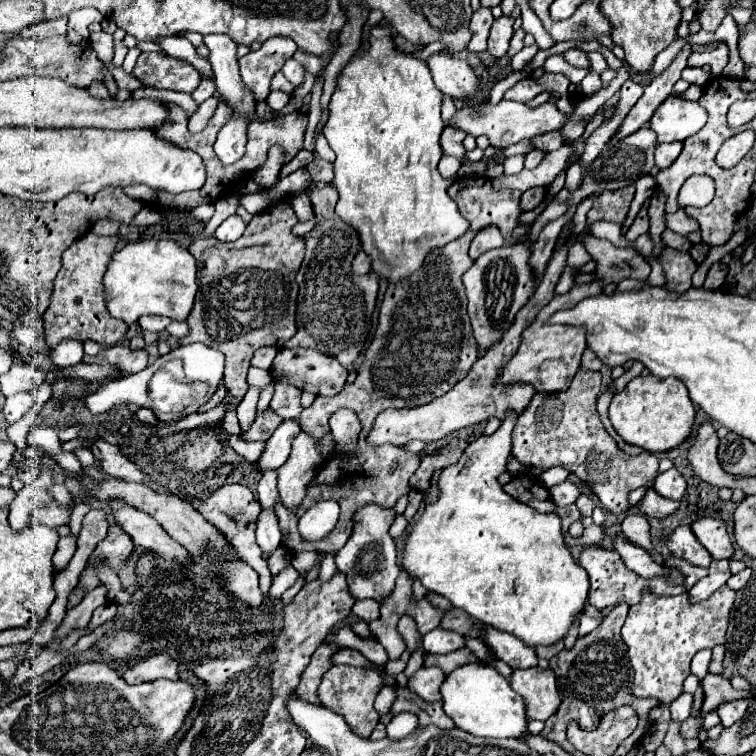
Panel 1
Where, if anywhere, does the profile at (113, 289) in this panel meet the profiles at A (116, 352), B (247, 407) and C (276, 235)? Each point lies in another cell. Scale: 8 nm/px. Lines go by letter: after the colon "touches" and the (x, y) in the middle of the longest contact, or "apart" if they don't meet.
A: apart
B: apart
C: touches (196, 293)

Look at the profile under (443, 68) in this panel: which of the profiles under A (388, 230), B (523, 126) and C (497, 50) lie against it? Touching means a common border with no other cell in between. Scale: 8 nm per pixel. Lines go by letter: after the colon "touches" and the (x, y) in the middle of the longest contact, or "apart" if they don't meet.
A: touches (432, 79)
B: touches (467, 101)
C: apart

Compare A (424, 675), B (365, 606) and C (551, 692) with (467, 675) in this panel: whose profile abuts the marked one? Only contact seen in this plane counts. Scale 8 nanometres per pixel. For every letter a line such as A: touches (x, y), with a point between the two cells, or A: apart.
A: touches (440, 687)
B: apart
C: touches (521, 697)

